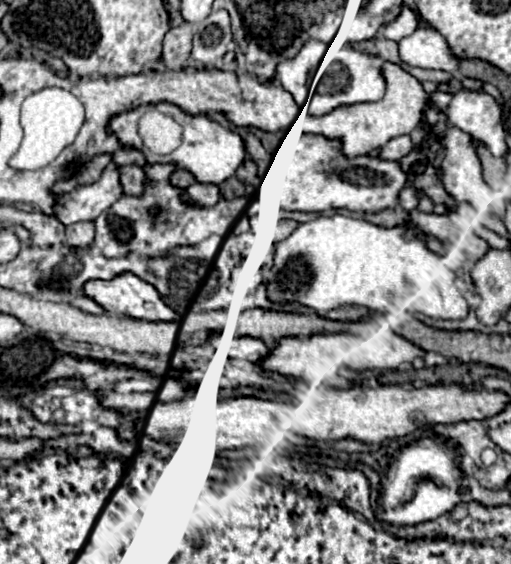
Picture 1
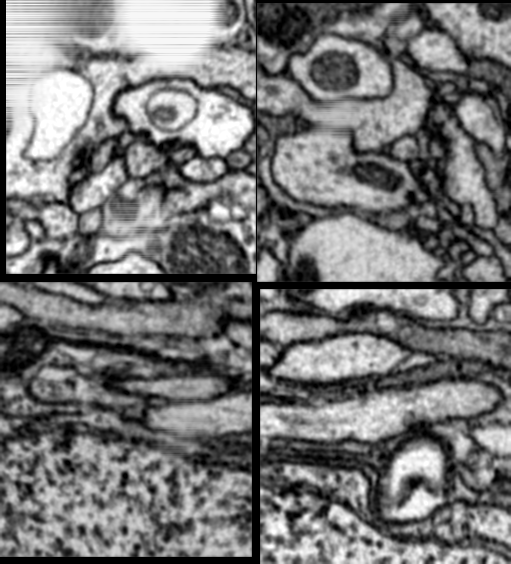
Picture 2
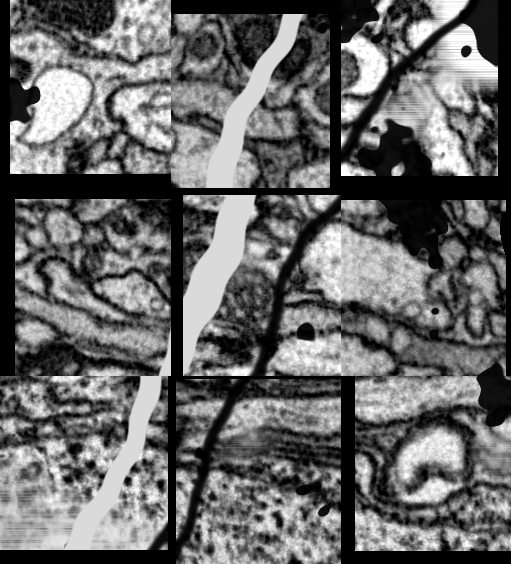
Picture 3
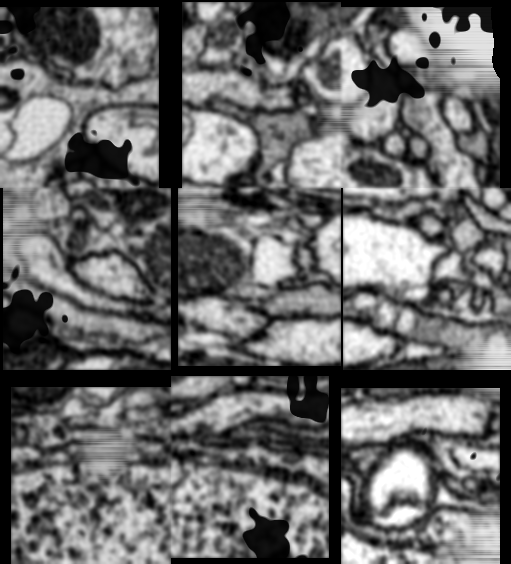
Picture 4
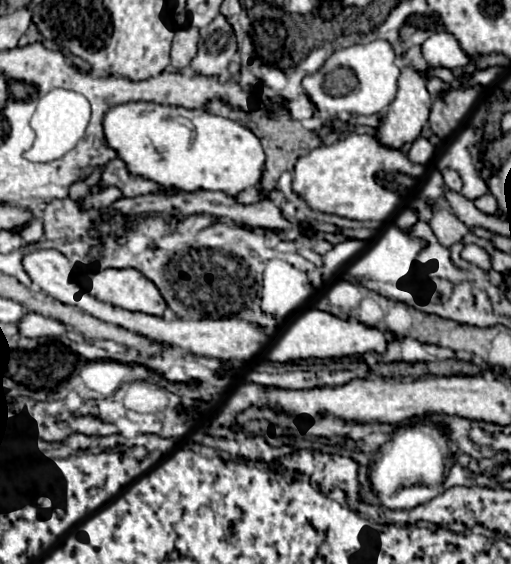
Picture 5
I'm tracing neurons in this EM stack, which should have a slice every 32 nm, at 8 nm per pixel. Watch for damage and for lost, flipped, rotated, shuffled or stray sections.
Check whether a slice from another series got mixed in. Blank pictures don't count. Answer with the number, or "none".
none

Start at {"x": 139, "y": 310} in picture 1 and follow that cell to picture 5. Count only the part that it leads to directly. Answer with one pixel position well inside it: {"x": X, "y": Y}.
{"x": 131, "y": 291}

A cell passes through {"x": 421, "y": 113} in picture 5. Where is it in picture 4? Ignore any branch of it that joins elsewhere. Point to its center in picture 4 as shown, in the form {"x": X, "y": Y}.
{"x": 368, "y": 121}

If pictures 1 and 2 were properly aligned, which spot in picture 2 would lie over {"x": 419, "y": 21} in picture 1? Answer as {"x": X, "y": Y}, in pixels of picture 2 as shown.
{"x": 427, "y": 22}

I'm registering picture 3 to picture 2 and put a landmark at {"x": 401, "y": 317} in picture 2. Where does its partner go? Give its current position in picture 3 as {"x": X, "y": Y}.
{"x": 395, "y": 326}

